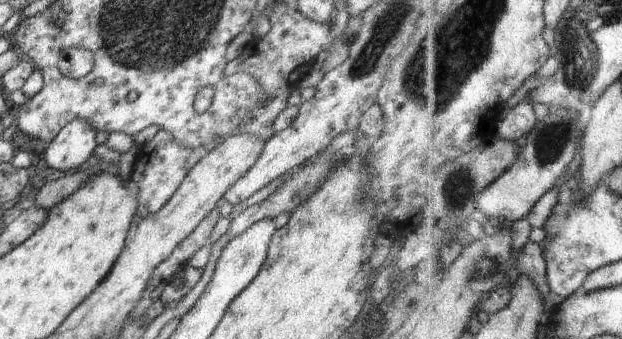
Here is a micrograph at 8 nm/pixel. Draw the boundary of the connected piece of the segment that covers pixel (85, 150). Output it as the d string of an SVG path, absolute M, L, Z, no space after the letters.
M76 119L55 136L40 161L46 171L63 172L78 168L94 154L97 130L85 120Z

